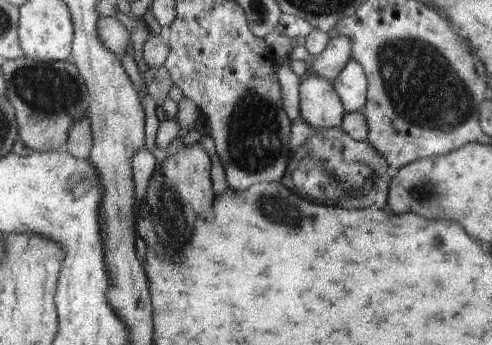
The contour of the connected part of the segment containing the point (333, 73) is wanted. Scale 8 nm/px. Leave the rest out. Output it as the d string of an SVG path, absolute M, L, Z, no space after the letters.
M337 35L329 38L325 50L319 56L315 56L312 70L315 76L321 76L333 84L349 60L351 60L351 40Z

